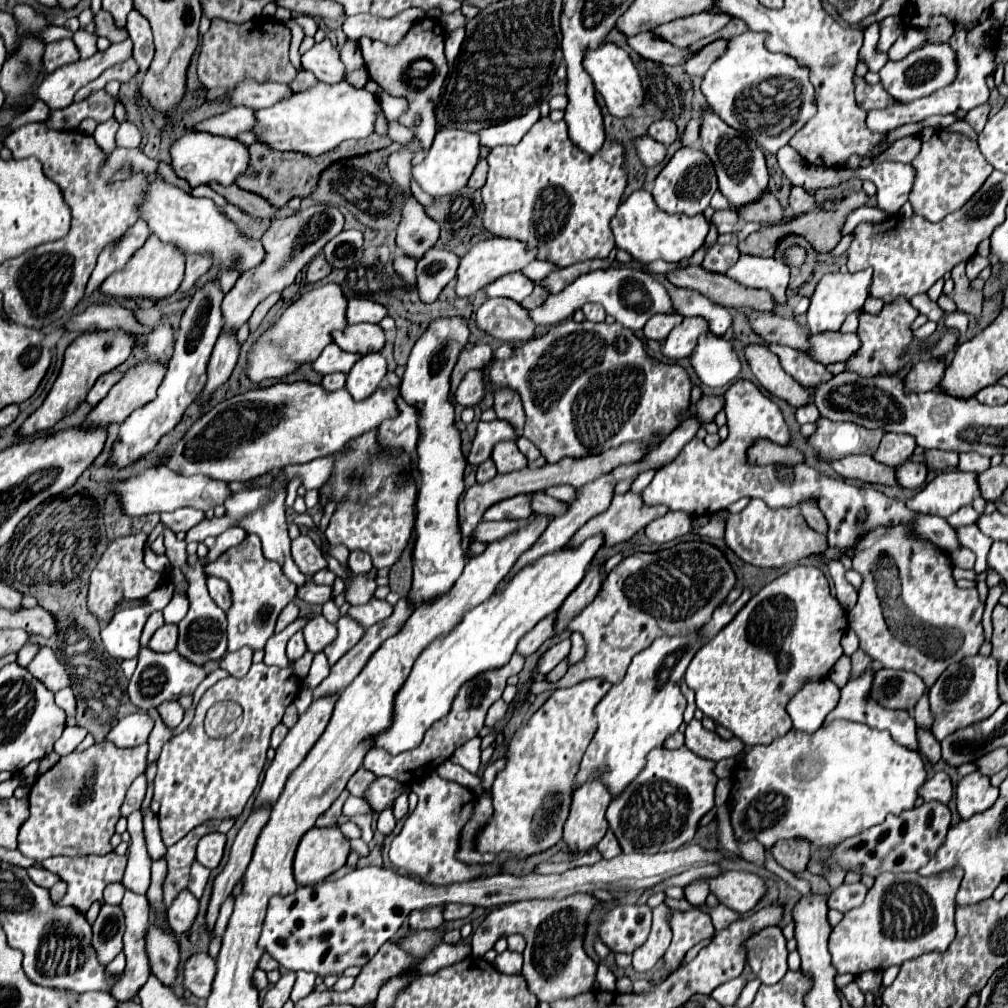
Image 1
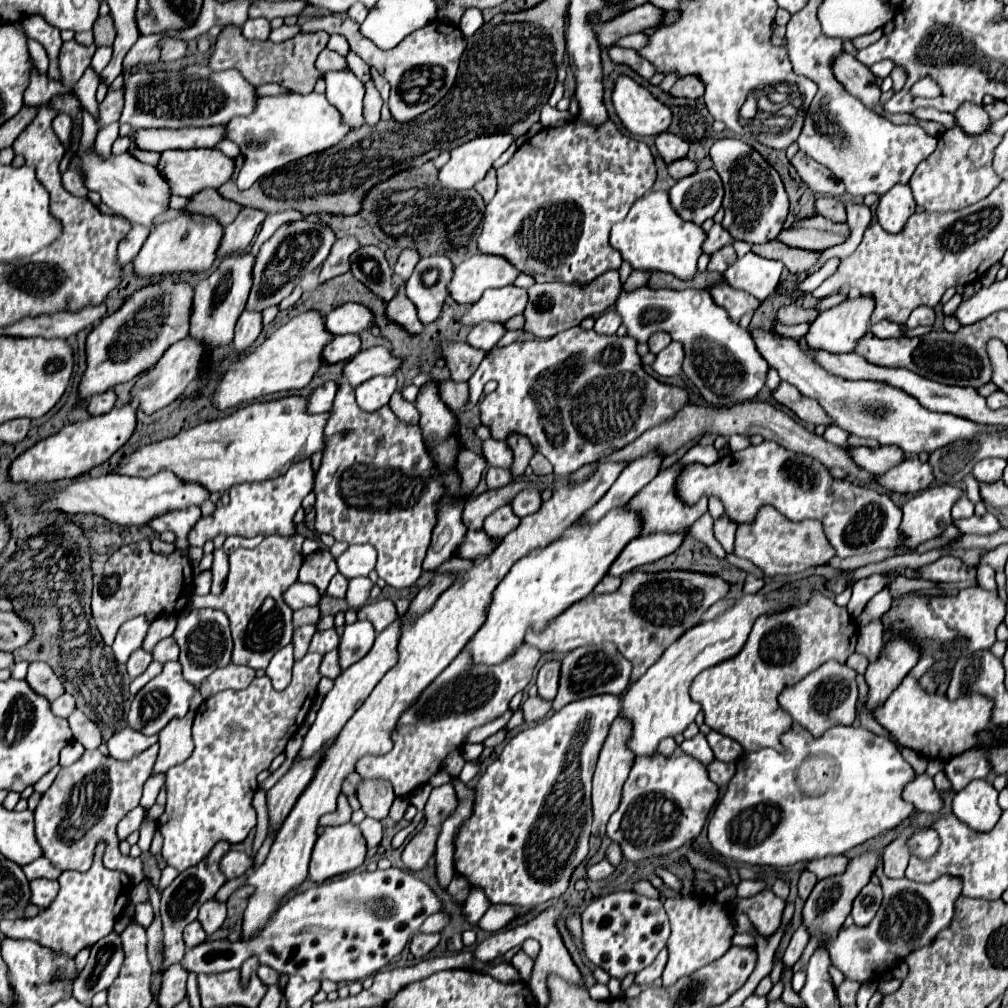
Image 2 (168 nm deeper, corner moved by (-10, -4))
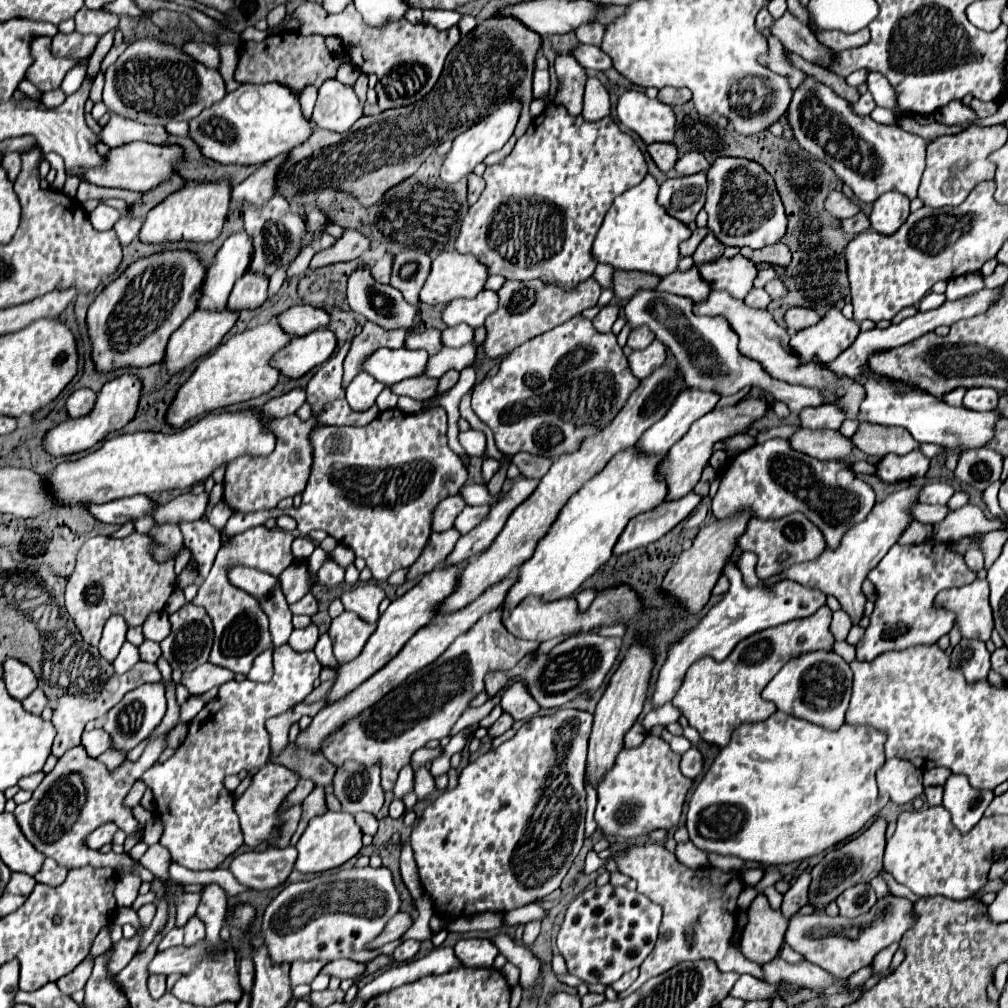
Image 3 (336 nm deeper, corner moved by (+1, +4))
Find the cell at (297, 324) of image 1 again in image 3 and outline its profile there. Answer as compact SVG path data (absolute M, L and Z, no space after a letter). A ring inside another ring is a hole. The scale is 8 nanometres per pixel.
M267 322L225 340L217 350L213 350L199 362L193 376L179 388L173 404L167 410L169 424L179 428L187 420L197 418L205 412L269 392L279 380L279 370L271 368L271 356L275 356L279 348L289 344L291 338L293 336L287 336L287 332L279 328L279 324Z

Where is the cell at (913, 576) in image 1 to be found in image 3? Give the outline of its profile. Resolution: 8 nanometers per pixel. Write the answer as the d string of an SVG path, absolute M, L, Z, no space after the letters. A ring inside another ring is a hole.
M975 580L967 586L943 590L943 598L935 600L937 608L955 614L955 628L963 638L977 638L987 642L993 630L993 616L989 606L987 580Z

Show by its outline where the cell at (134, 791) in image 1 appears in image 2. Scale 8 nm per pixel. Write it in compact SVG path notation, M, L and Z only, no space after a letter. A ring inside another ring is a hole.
M140 806L134 808L132 812L128 812L126 818L124 818L124 820L118 824L118 828L116 828L118 840L122 842L122 840L126 840L132 832L136 832L138 826L140 826L140 822L142 822L142 818L144 818L144 810L142 810Z

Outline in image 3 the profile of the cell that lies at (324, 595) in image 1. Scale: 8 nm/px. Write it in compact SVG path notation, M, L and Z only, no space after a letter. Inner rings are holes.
M237 566L237 568L231 568L231 584L235 584L237 588L243 588L245 592L257 596L257 598L263 598L263 596L269 596L271 588L275 588L279 584L279 580L267 572L259 572L259 570L253 570L253 568L243 568L243 566Z

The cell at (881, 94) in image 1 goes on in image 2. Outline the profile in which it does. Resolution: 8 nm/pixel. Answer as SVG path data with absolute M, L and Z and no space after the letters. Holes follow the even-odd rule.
M840 52L838 56L834 56L832 72L846 88L846 92L856 96L862 104L866 104L868 108L878 104L880 88L876 84L876 78L872 76L870 68L860 64L850 52Z

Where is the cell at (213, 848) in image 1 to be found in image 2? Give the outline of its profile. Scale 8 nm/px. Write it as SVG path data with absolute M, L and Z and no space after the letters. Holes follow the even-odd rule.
M230 850L224 858L222 858L222 872L228 880L240 878L242 874L246 874L248 870L254 868L254 860L242 852Z

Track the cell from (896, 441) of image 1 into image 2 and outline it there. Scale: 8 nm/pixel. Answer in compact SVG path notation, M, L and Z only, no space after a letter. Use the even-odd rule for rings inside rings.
M846 446L850 452L850 458L864 468L870 474L880 474L892 468L894 464L900 464L904 460L904 452L894 448L894 446L878 446L878 448L868 448L868 446Z

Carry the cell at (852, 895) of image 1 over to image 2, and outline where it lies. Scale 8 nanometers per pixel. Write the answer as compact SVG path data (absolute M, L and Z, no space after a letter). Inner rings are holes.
M866 884L862 888L862 892L856 896L854 906L852 906L854 924L866 926L874 918L874 914L878 912L880 902L882 902L882 888L874 886L874 884Z

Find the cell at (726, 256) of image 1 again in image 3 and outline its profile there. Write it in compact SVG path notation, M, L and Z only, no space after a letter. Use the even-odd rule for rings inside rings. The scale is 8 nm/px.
M709 232L709 234L705 236L705 240L697 246L697 250L695 250L695 254L693 254L693 260L695 260L697 266L699 266L699 264L713 262L713 260L717 260L717 258L723 256L723 250L725 250L725 246Z

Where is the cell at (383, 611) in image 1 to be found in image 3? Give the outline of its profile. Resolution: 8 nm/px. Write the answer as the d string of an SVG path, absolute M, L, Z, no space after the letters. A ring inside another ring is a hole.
M359 584L347 590L341 596L345 610L359 614L369 624L375 624L379 618L379 602L385 598L385 592L377 584Z

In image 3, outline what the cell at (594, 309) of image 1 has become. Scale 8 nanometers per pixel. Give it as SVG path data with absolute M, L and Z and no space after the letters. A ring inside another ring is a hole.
M607 304L599 310L599 314L593 318L593 326L599 330L599 332L607 332L611 330L613 322L617 320L617 314L619 314L619 306L613 306L613 304Z

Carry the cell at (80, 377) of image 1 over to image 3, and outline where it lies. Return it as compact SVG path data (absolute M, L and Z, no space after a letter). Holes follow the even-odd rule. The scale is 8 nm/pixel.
M167 250L133 262L113 280L87 312L91 358L97 372L109 374L127 366L145 368L159 364L169 336L195 312L203 276L205 268L199 264L197 256L187 250Z

